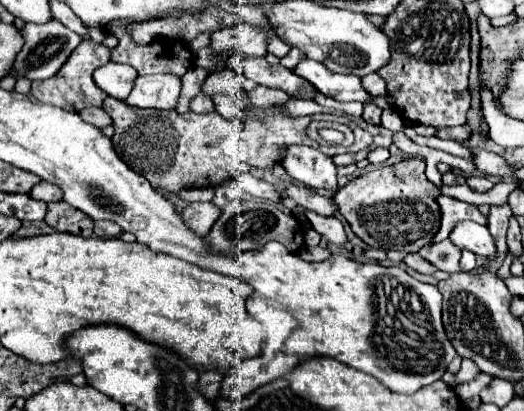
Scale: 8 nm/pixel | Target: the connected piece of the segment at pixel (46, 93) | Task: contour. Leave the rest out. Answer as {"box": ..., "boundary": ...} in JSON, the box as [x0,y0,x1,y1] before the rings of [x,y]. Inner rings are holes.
{"box":[31,37,111,113],"boundary":[[[85,37],[79,43],[79,47],[75,47],[75,51],[67,59],[67,63],[61,67],[61,71],[57,71],[57,75],[53,75],[51,79],[45,79],[45,81],[31,83],[31,95],[37,97],[41,103],[51,103],[61,109],[75,111],[75,113],[81,111],[83,107],[101,107],[101,103],[107,95],[93,83],[93,71],[109,61],[111,61],[111,49]]]}

